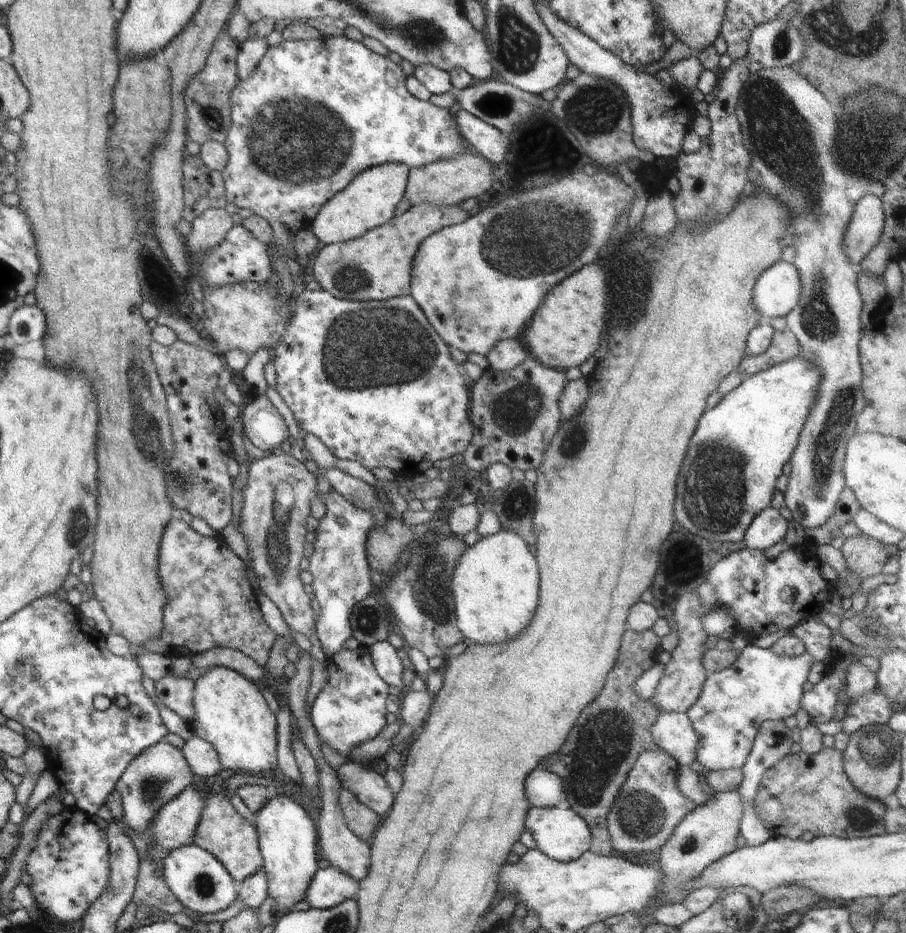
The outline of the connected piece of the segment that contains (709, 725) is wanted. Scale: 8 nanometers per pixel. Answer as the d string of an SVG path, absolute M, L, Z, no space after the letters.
M753 644L741 645L739 648L738 658L728 667L721 671L716 671L715 673L710 673L707 675L702 692L698 697L698 700L686 711L688 718L690 719L691 725L696 731L696 736L698 739L696 747L696 760L704 767L708 768L710 771L725 771L728 769L741 769L744 763L748 760L749 754L753 749L753 744L755 741L755 736L761 727L761 724L766 719L776 719L779 721L786 720L788 716L796 714L799 706L801 705L801 698L804 693L802 690L802 685L807 680L808 673L811 669L812 663L815 661L811 654L804 652L795 657L781 657L780 655L774 654L772 649L761 649Z

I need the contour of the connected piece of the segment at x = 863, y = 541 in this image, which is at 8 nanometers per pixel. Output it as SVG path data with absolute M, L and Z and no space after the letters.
M865 534L845 537L840 550L849 570L863 578L880 574L888 560L883 543Z

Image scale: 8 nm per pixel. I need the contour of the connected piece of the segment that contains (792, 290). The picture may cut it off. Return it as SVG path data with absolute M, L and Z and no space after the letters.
M780 261L764 272L754 288L754 306L768 322L776 316L786 316L799 303L803 280L794 263Z

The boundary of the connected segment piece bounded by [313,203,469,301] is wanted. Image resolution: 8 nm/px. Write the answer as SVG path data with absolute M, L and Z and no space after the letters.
M430 203L412 205L404 214L394 215L386 224L366 231L362 236L343 243L321 245L314 259L314 278L321 284L322 289L339 299L385 301L394 296L400 296L400 294L406 295L410 292L412 259L420 243L441 228L464 222L468 217L469 214L458 205L433 205Z

